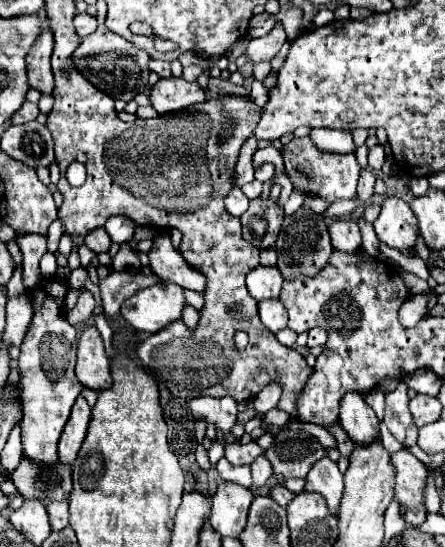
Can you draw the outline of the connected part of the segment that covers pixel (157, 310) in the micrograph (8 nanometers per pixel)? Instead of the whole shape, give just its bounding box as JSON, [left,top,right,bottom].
[122,283,184,333]

